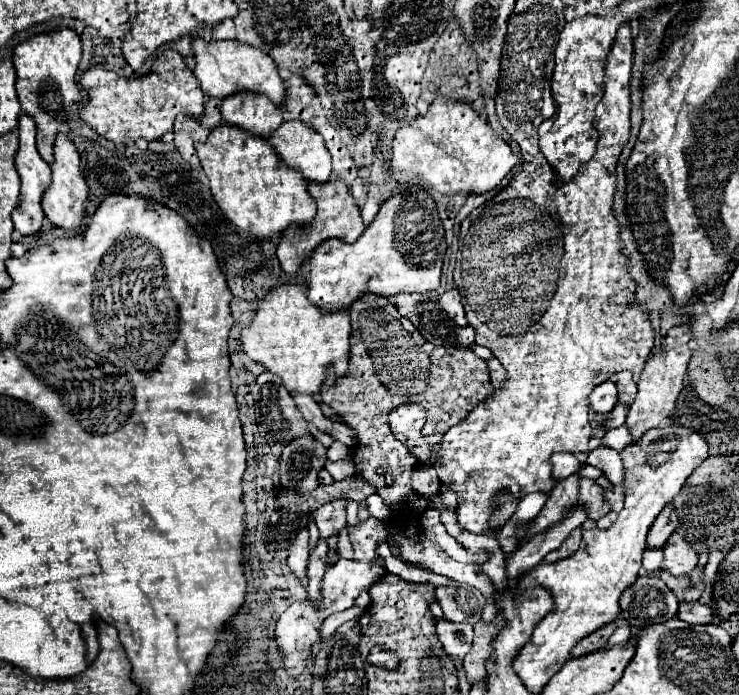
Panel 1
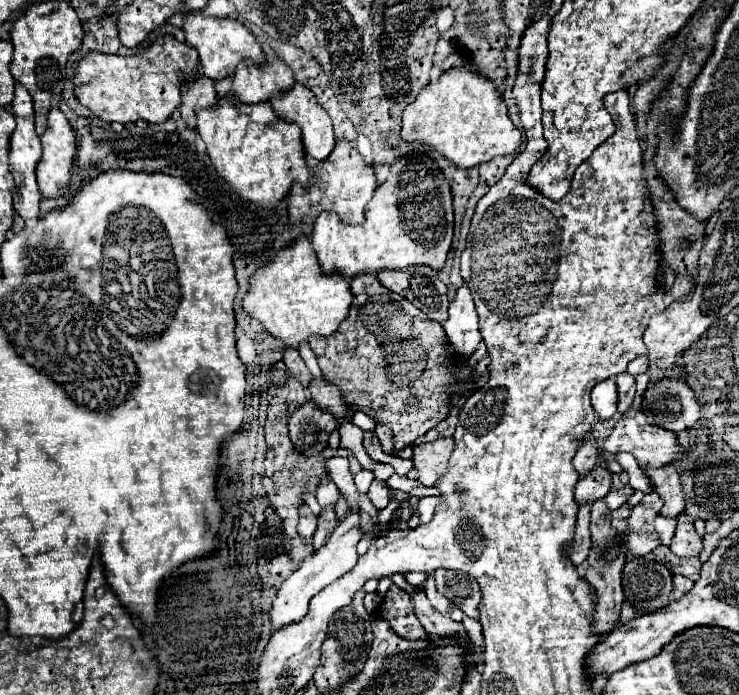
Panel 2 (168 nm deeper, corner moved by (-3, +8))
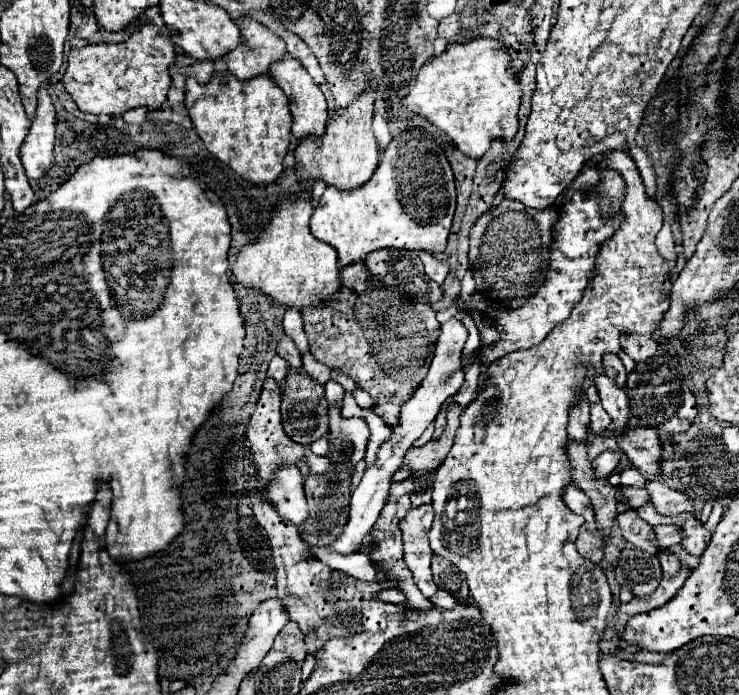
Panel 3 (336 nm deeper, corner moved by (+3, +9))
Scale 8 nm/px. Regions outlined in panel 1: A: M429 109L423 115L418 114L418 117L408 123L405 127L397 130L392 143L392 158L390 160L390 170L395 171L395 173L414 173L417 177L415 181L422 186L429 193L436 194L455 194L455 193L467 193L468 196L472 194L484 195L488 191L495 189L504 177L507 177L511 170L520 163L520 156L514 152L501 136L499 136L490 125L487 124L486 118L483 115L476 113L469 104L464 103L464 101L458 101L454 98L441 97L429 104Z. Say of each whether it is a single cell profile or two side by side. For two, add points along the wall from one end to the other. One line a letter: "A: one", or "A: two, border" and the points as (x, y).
A: one

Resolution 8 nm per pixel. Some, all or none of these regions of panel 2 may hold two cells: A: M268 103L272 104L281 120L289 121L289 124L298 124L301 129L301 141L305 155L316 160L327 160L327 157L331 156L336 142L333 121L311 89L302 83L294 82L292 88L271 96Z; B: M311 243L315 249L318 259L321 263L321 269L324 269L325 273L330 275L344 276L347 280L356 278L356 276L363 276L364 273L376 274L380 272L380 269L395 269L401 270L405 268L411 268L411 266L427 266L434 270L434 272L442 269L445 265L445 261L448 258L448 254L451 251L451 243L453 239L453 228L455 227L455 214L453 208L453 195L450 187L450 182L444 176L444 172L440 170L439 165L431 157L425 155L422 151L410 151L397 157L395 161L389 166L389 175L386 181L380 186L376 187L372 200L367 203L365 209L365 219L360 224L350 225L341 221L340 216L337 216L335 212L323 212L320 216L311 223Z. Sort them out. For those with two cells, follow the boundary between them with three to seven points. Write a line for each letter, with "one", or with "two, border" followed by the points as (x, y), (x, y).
A: one
B: one

